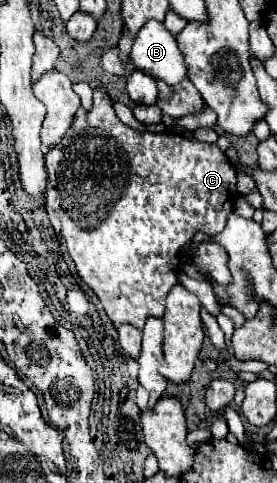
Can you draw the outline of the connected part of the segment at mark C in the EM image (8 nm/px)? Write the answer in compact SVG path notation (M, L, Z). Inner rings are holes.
M94 89L94 107L92 111L84 111L82 107L76 113L76 119L72 123L72 129L68 131L68 135L62 139L60 145L52 147L46 155L46 169L48 169L48 179L50 185L58 191L58 209L54 209L54 215L60 221L60 229L68 247L70 257L76 263L76 271L80 275L80 279L96 293L96 297L100 299L108 319L112 321L114 327L118 325L132 325L136 329L144 329L144 323L148 317L162 317L164 315L164 299L168 295L168 291L176 285L176 275L180 271L180 249L184 243L188 243L192 239L192 235L196 231L202 231L206 235L218 235L224 227L226 227L226 219L228 215L234 211L234 201L238 199L238 191L236 191L236 169L234 165L228 161L228 157L214 145L214 143L204 143L198 139L186 139L182 141L182 135L172 133L172 131L164 131L164 133L140 133L134 131L132 127L124 125L112 107L112 99L104 89Z

